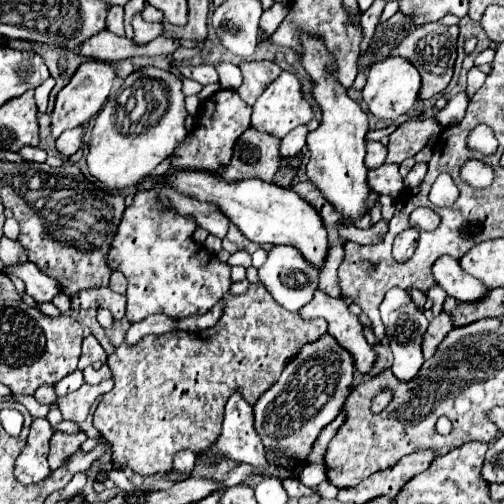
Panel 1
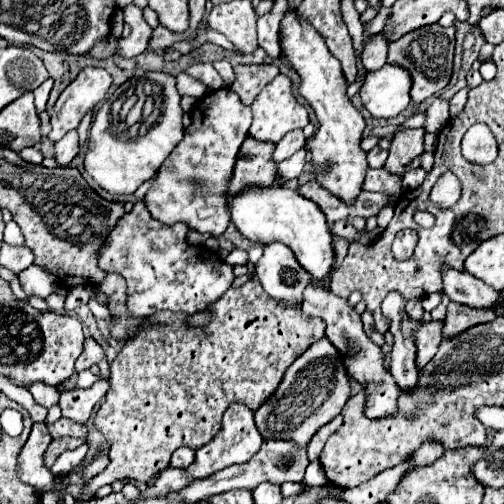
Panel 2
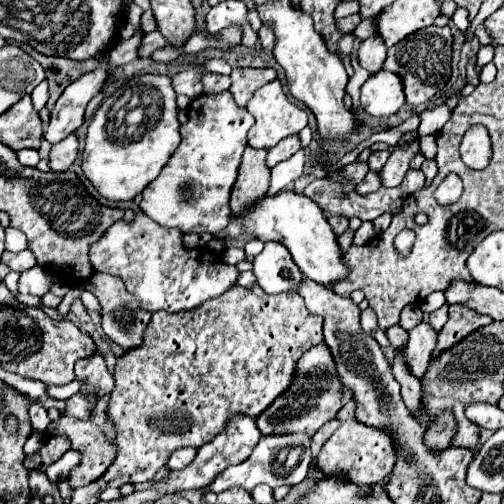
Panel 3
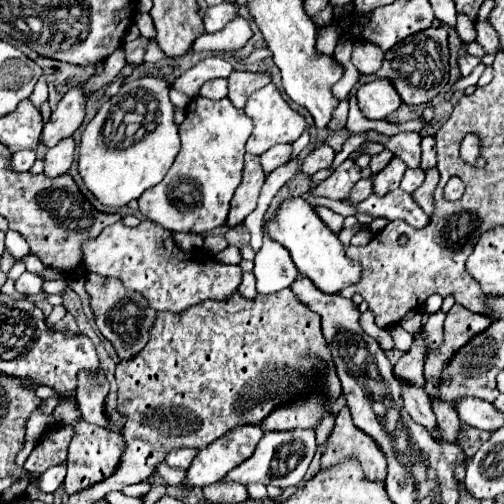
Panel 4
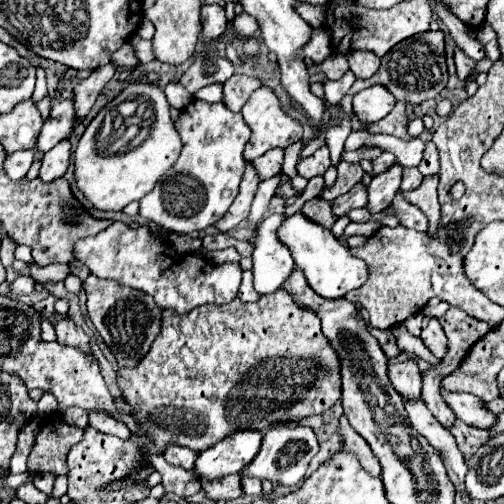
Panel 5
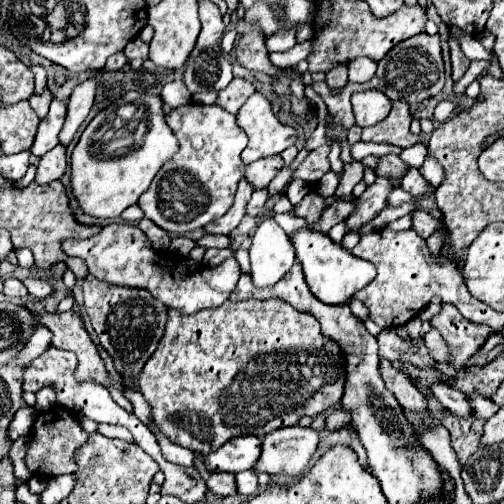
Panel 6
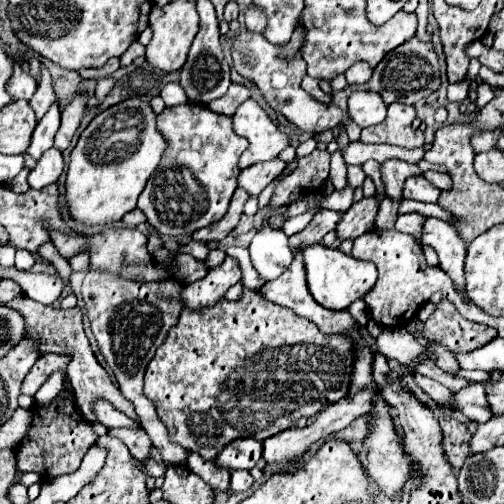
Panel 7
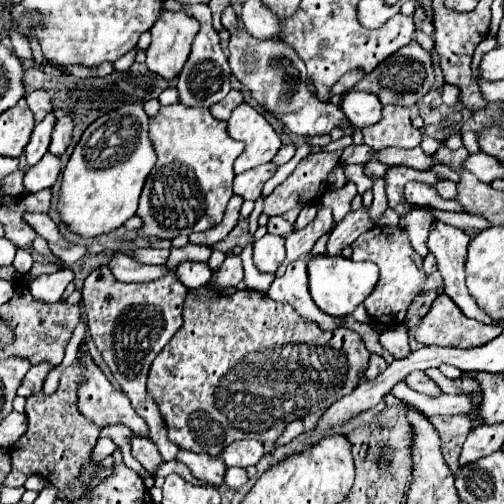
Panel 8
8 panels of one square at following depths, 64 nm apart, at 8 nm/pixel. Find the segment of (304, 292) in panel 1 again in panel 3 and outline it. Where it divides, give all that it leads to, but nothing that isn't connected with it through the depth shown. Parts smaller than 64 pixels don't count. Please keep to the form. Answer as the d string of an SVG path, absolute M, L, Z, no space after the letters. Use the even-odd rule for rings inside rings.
M266 242L264 250L254 258L254 270L258 286L266 294L280 294L288 290L298 290L302 274L290 252L276 242Z

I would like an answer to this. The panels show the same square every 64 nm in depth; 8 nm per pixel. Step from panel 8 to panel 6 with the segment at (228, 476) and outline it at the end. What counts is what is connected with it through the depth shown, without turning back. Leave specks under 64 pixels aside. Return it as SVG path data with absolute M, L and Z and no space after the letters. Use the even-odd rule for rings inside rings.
M254 470L236 474L236 490L238 490L238 494L248 494L248 496L258 492L258 480L256 480Z

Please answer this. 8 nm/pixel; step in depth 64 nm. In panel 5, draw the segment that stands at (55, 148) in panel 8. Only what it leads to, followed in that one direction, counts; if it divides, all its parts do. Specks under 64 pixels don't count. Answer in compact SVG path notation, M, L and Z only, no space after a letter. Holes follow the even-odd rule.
M106 64L102 68L96 68L86 80L82 80L76 88L74 88L74 108L76 108L76 124L80 120L84 120L92 108L92 104L96 102L100 90L104 88L104 84L108 84L112 80L116 72L114 64Z

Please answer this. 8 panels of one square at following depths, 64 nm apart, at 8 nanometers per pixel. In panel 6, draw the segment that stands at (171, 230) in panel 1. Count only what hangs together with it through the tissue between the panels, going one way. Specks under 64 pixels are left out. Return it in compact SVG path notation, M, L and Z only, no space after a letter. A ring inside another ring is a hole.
M110 224L104 226L96 236L86 240L64 240L64 254L80 256L86 260L90 274L98 280L110 284L124 284L132 288L150 290L154 298L164 302L168 308L176 308L182 314L194 314L202 308L216 308L228 300L230 292L236 288L240 278L240 266L234 258L224 260L216 268L200 268L196 272L186 272L182 260L168 252L156 252L150 246L150 240L138 226L128 224Z

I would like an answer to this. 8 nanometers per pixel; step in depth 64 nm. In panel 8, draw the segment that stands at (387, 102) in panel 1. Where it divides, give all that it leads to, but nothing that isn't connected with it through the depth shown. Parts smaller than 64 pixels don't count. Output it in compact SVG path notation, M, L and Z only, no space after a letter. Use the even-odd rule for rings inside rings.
M352 90L344 96L340 108L342 108L344 116L350 120L350 124L360 130L376 124L382 116L380 100L376 100L376 96L372 96L372 94L356 92L356 90Z

